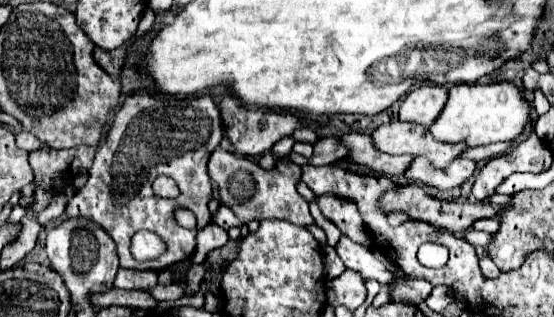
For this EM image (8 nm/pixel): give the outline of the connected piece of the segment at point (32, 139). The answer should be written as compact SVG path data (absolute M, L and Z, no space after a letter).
M24 130L16 134L16 144L18 144L22 150L28 150L28 152L42 148L42 142L40 142L40 140L38 140L34 134L24 132Z

